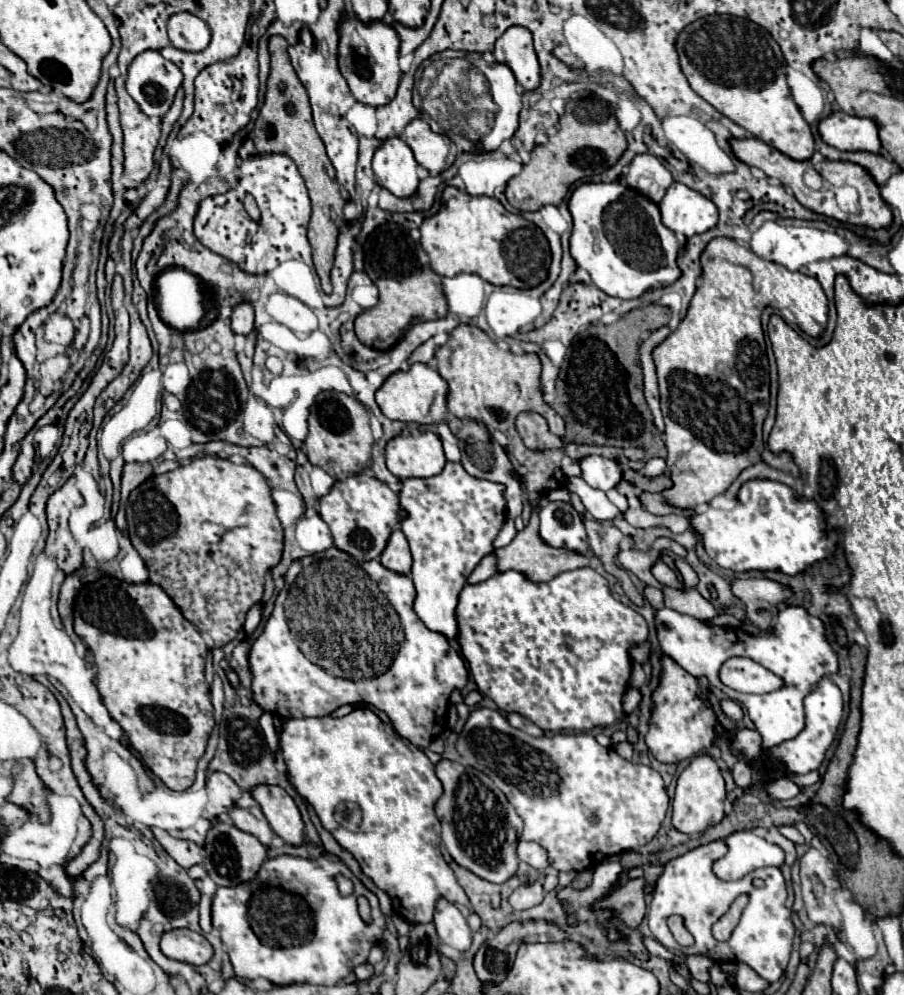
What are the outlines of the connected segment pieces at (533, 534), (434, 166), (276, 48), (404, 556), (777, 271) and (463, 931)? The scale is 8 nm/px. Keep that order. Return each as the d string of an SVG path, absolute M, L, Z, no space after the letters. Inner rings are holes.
M539 497L539 503L533 507L529 523L525 525L525 529L519 531L517 537L515 537L507 547L495 549L495 555L499 557L499 563L497 563L497 569L499 569L499 571L515 569L515 571L519 571L521 575L525 575L529 581L549 581L549 579L553 579L555 575L563 573L563 571L589 565L589 559L587 559L585 555L577 555L575 551L557 549L557 547L549 547L549 545L541 543L541 537L537 535L537 527L539 527L538 513L539 509L549 502L549 500L545 498L546 497Z
M419 117L405 127L405 143L411 147L415 161L431 175L439 175L449 169L457 157L457 145L445 135L437 135Z
M271 37L269 39L271 73L269 73L269 81L267 81L265 105L259 111L257 125L253 127L251 139L255 141L257 153L261 153L261 155L283 153L283 155L291 157L295 161L295 165L299 167L299 173L305 179L305 185L307 185L309 197L311 197L311 205L313 205L311 223L309 223L309 243L313 249L315 271L321 279L323 293L329 295L331 293L329 273L333 267L337 237L339 237L339 223L337 221L343 215L345 199L343 199L341 187L335 179L335 169L333 169L333 165L325 153L325 145L313 127L309 97L307 97L305 87L297 79L297 73L293 71L287 47L289 47L289 43L283 37Z
M399 529L393 531L393 535L391 535L385 551L381 553L379 561L389 571L409 575L409 571L411 571L411 551L409 551L409 545L407 545L407 539L405 539L403 531L399 531Z
M717 237L707 245L705 255L701 255L701 267L703 285L693 295L687 317L679 323L677 331L671 333L657 351L653 351L653 359L657 359L661 411L665 417L665 445L669 451L667 465L675 483L671 489L663 491L663 497L675 507L697 507L701 503L709 503L713 497L725 493L743 469L761 461L761 425L769 409L769 373L761 329L763 309L795 307L799 329L811 337L819 337L827 327L825 293L817 279L809 275L787 271L777 263L765 261L745 245L727 237ZM719 363L729 367L725 375L717 373Z
M439 899L433 923L435 923L441 943L445 943L457 951L467 951L471 947L473 933L467 925L465 917L459 913L459 909L453 903L449 903L447 899Z

